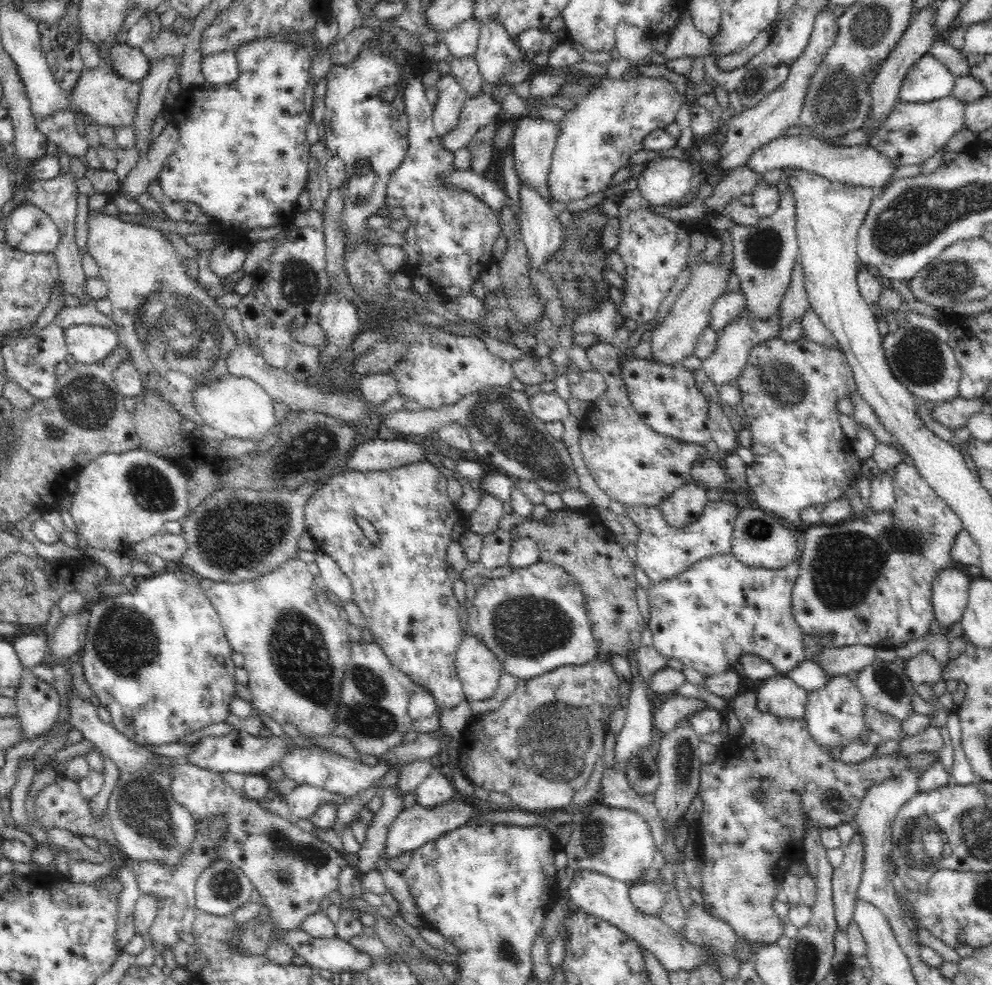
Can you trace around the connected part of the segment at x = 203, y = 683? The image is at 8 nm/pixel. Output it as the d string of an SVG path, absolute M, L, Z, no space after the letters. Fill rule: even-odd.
M171 567L153 576L139 580L133 587L130 594L116 595L114 597L102 597L92 606L88 618L88 626L85 633L85 642L82 644L82 666L86 682L91 688L91 692L100 700L100 704L105 706L111 714L113 727L138 745L164 746L166 744L177 743L177 739L188 735L190 732L200 730L210 724L224 722L231 713L230 701L236 697L234 690L235 664L233 663L233 648L227 639L226 633L221 625L221 618L205 596L200 586L199 576L180 567ZM131 718L132 724L127 725L123 719Z

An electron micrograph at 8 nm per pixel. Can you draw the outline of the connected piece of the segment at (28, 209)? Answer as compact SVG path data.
M32 203L16 205L3 225L5 241L22 252L53 252L61 237L57 224Z

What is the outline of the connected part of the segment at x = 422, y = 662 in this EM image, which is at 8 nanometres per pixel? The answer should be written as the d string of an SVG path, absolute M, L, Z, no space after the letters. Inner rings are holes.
M424 460L396 469L372 472L341 468L321 483L322 486L306 502L304 510L306 531L314 540L315 547L331 556L350 579L352 601L362 612L373 641L384 651L392 665L406 673L416 686L430 689L437 708L458 706L466 695L457 675L455 658L458 645L466 633L461 627L459 603L446 568L449 566L447 548L453 542L453 527L461 522L466 524L466 517L448 496L446 476L432 462ZM356 518L364 518L372 523L380 537L378 546L364 535Z

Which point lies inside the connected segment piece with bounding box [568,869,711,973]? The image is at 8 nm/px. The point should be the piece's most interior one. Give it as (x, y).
(605, 898)

